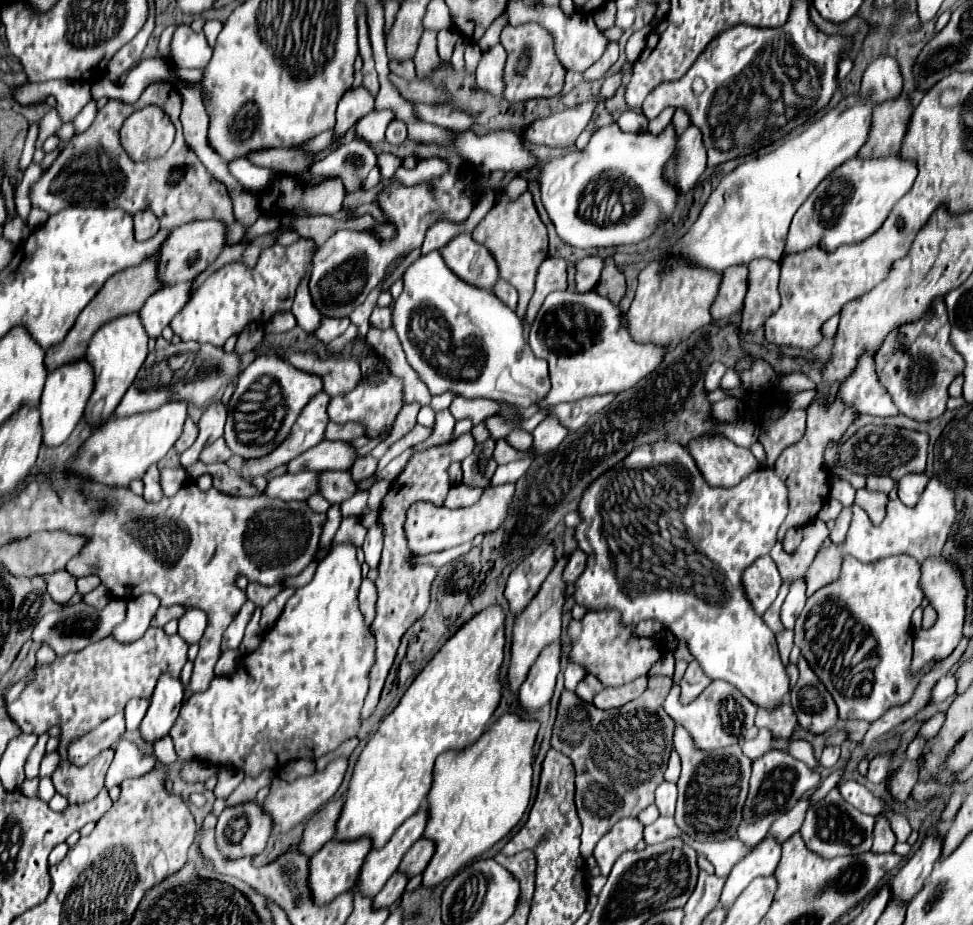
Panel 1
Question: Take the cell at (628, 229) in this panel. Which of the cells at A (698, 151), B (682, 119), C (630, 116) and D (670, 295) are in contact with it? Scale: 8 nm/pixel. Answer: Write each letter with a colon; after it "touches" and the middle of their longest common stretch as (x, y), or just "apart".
A: touches (666, 166)
B: touches (675, 128)
C: touches (628, 131)
D: apart

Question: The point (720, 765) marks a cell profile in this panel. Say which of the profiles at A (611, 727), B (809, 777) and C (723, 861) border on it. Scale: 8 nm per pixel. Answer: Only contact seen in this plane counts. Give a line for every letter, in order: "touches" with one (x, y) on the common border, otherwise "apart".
A: touches (673, 737)
B: touches (745, 800)
C: touches (713, 841)

